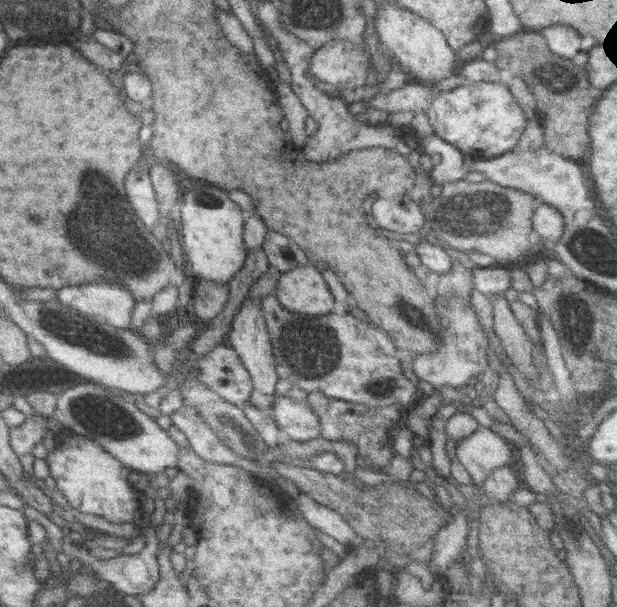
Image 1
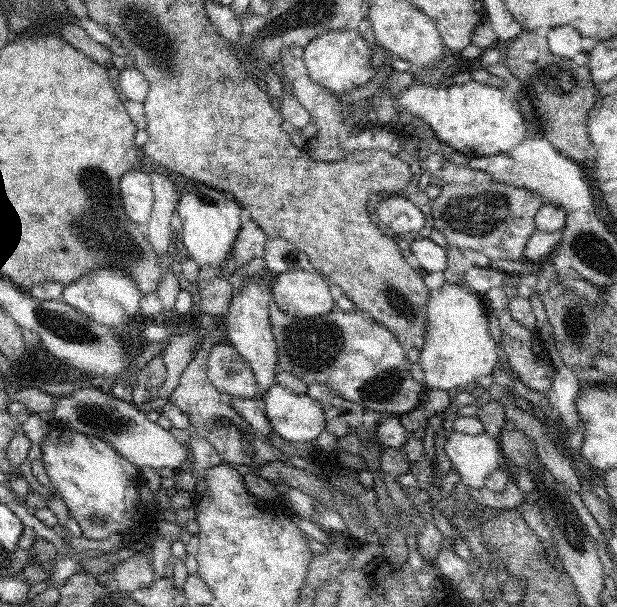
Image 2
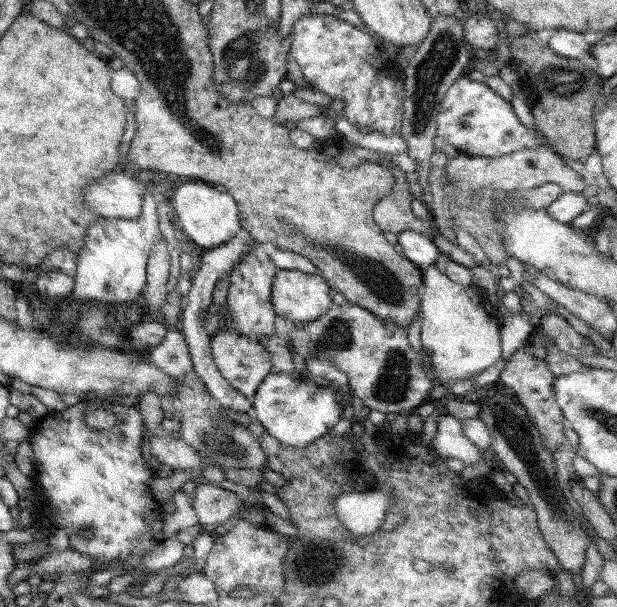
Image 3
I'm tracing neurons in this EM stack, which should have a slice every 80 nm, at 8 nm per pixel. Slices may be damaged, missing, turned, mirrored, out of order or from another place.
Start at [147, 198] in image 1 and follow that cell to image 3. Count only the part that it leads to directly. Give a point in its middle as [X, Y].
[117, 196]

